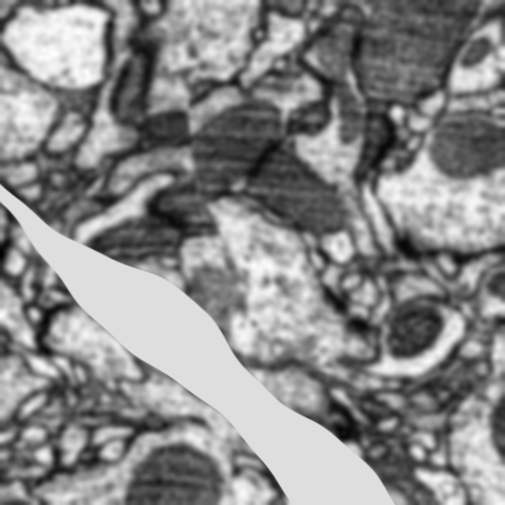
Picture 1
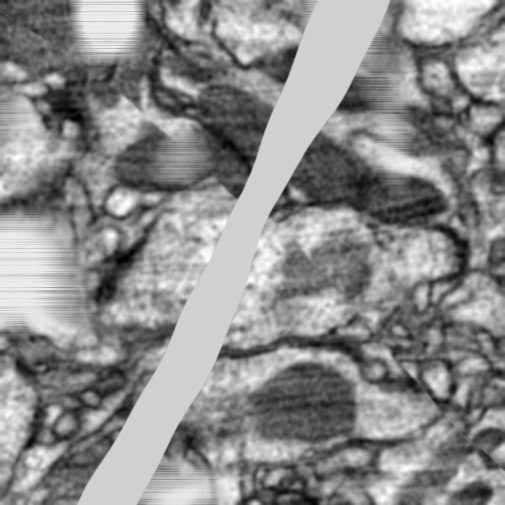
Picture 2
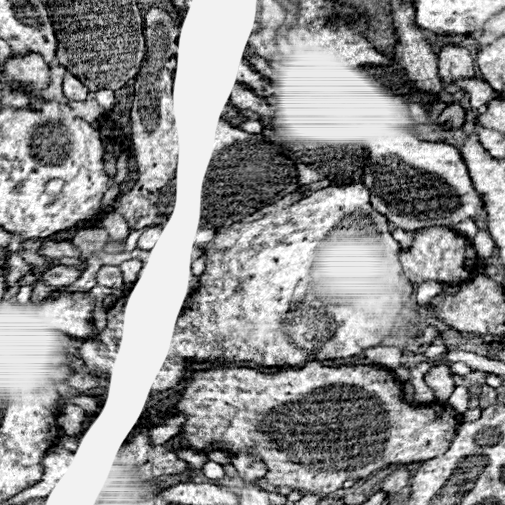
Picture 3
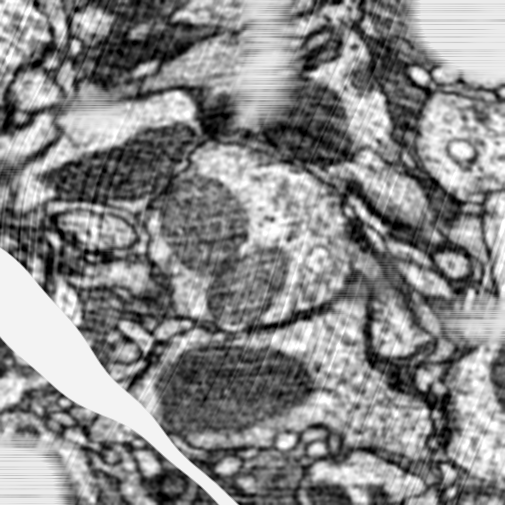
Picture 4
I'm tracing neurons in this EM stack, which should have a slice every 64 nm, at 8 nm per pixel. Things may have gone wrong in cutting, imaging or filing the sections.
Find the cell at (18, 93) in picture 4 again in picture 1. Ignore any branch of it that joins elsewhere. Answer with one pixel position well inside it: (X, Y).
(15, 174)

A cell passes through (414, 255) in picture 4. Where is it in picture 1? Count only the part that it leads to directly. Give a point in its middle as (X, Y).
(367, 295)

